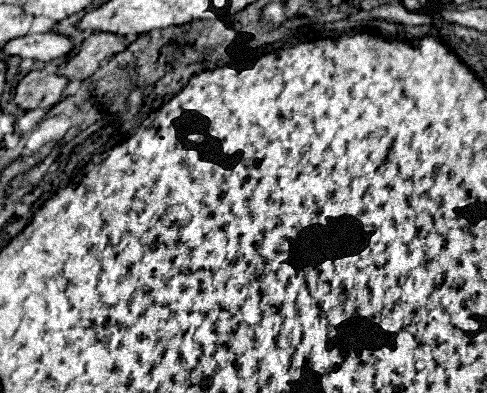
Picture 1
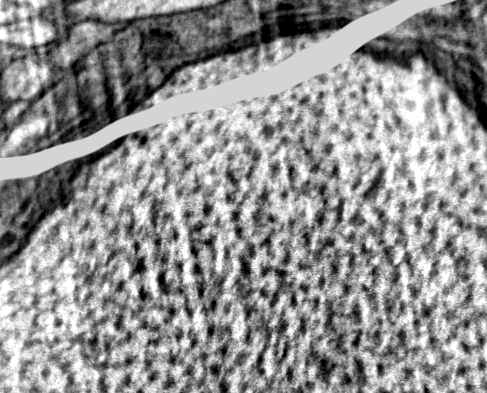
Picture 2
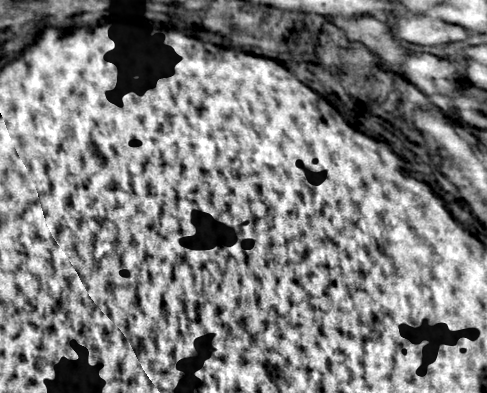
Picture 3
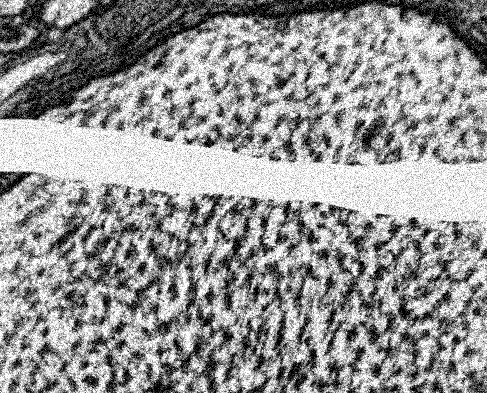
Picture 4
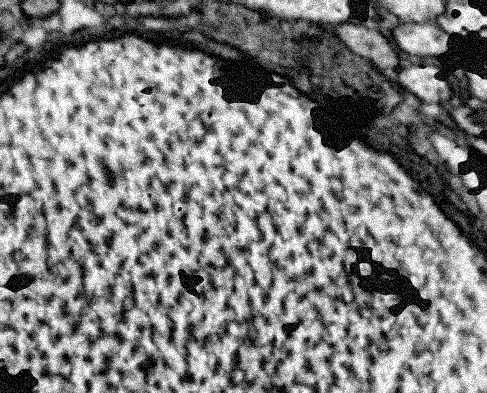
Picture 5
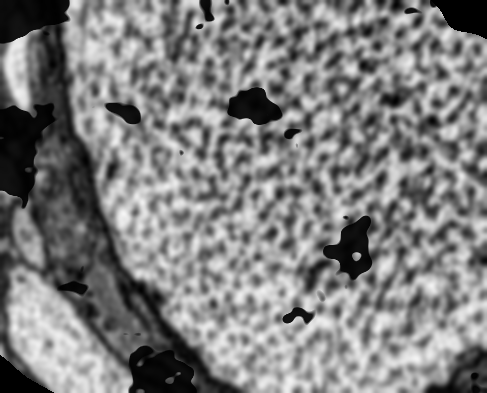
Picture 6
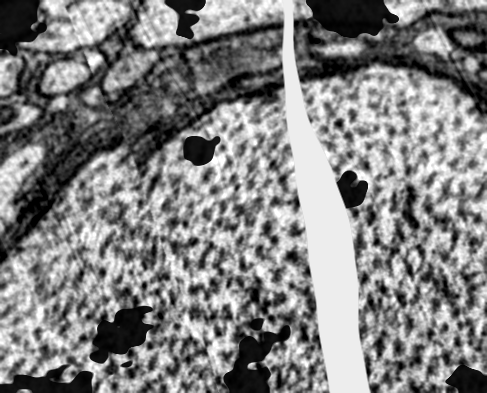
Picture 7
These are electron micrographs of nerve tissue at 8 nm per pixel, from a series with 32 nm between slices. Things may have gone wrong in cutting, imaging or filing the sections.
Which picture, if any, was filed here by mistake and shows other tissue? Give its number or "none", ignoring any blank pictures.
none

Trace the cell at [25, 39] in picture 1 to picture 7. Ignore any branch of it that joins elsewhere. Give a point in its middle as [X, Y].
[64, 36]

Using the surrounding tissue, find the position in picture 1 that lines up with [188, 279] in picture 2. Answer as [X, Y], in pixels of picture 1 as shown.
[200, 263]

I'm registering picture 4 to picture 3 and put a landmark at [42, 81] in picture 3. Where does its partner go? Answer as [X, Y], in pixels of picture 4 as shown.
[442, 64]

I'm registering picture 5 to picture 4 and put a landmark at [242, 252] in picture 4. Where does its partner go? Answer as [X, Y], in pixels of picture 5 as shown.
[221, 261]

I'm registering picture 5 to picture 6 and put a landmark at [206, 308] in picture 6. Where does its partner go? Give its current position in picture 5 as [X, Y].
[176, 89]

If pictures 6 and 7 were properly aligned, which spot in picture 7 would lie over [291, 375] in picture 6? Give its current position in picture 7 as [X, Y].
[444, 108]

